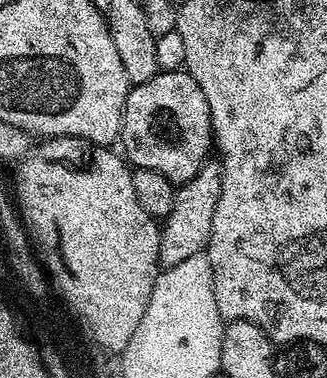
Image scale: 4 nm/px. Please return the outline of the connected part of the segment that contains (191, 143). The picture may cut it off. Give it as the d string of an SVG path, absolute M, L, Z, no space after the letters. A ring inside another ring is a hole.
M177 70L159 71L154 78L150 78L150 82L129 87L122 114L119 143L124 144L123 155L129 165L158 170L158 174L166 174L166 178L170 178L177 186L193 180L209 159L208 151L213 151L214 148L212 115L210 106L206 106L206 94L202 94L202 86L194 82L194 78L187 70Z

